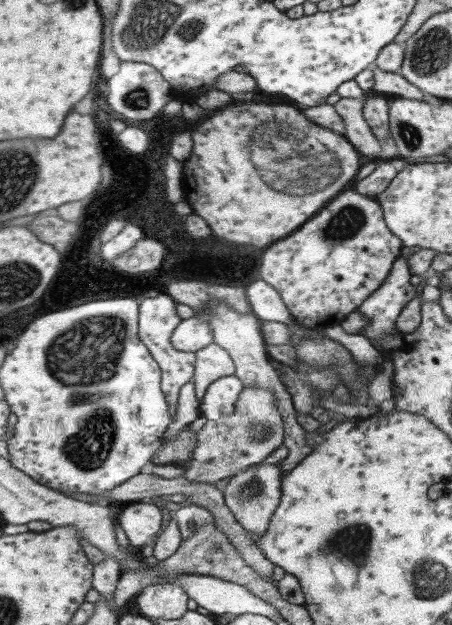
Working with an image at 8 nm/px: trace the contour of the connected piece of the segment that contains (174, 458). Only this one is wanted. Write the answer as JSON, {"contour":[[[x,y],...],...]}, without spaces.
{"contour":[[[189,426],[176,440],[162,443],[162,449],[158,449],[154,455],[154,464],[178,465],[182,469],[190,469],[190,464],[194,463],[192,451],[196,447],[196,442],[197,435]]]}

